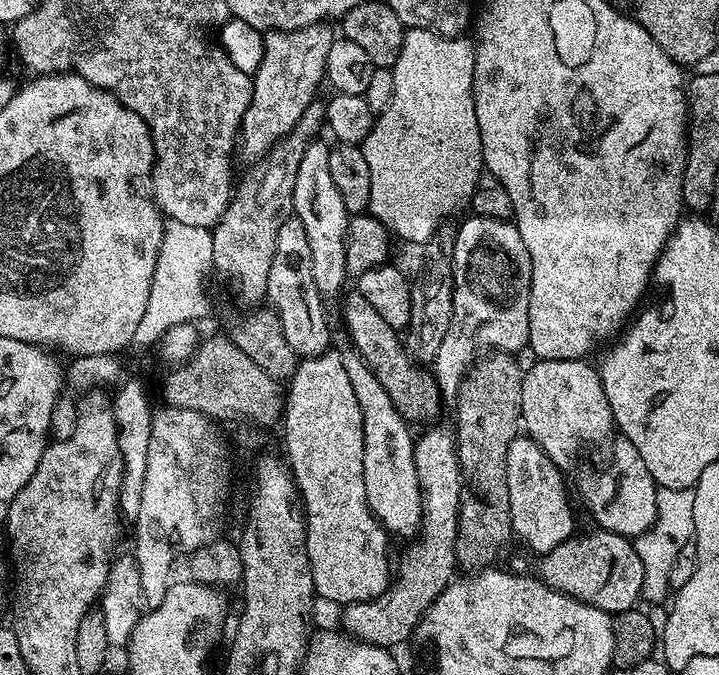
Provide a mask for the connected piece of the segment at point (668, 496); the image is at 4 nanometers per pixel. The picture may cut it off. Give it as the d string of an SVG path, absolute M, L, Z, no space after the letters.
M657 487L656 497L658 514L654 526L650 526L650 530L646 530L634 540L638 558L642 558L642 597L652 604L669 599L670 570L674 567L674 558L678 558L678 550L682 550L682 546L686 546L686 542L696 534L692 489Z

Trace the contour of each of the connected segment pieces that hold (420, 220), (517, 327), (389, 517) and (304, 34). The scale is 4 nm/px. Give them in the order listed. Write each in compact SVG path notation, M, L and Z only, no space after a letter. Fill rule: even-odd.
M409 28L404 33L402 50L398 54L398 62L391 68L394 78L394 94L392 103L375 117L372 132L364 139L362 145L366 154L366 163L370 165L370 202L367 211L385 225L389 233L401 236L412 244L427 245L433 236L441 231L447 216L452 216L460 207L467 205L478 185L481 183L482 173L485 171L484 155L482 154L482 138L478 134L478 118L474 110L474 94L468 85L468 68L464 68L464 60L440 60L440 33L431 32L425 28Z
M475 214L469 215L469 220L464 220L460 224L460 229L455 229L454 239L452 241L452 268L453 268L453 314L449 329L446 330L446 336L438 349L438 354L434 361L434 375L436 384L440 387L441 397L455 397L459 390L460 381L467 375L469 369L477 361L481 354L489 350L497 352L506 352L516 354L521 348L525 347L528 342L528 323L530 322L530 254L526 250L526 242L522 242L522 234L518 234L515 223L506 220L495 220L494 218L482 218Z
M348 350L343 353L343 358L350 386L354 386L354 398L358 398L358 406L362 410L362 470L366 482L366 502L389 537L415 537L422 518L422 494L418 486L418 470L414 466L416 440L408 429L411 428L409 421L394 406L390 394L386 394L386 386L382 386L363 356Z
M331 23L312 24L297 32L273 30L263 33L264 53L261 65L252 76L250 106L240 123L239 155L249 156L255 162L274 145L294 130L304 111L317 99L320 83L325 83L326 54L334 39Z

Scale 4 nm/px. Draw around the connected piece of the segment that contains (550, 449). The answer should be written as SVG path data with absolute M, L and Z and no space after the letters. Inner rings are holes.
M542 360L524 372L522 382L521 416L522 428L525 433L539 446L556 467L564 470L567 464L572 464L579 454L580 448L587 444L600 444L611 432L614 432L614 421L610 402L606 398L606 390L600 381L600 373L595 367L583 360Z

